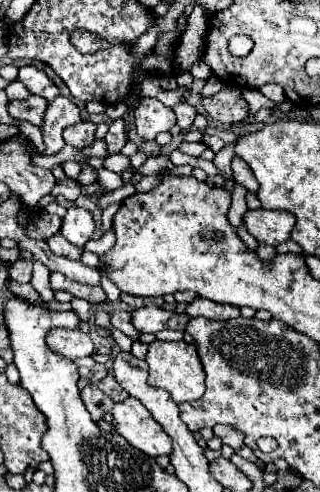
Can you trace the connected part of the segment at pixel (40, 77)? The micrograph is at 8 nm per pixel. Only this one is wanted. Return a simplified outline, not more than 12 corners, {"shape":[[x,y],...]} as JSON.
{"shape":[[22,66],[18,80],[52,102],[56,84],[36,66]]}

